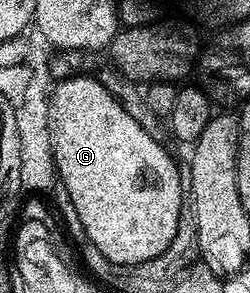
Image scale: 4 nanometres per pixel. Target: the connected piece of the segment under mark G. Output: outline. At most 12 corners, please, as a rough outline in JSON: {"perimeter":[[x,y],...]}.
{"perimeter":[[104,87],[52,88],[59,183],[86,240],[149,262],[178,164]]}

